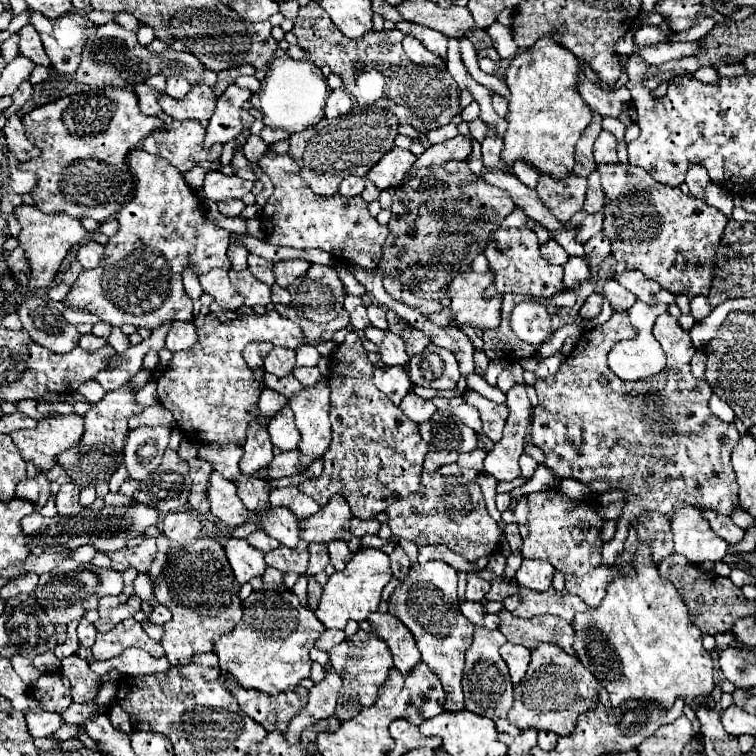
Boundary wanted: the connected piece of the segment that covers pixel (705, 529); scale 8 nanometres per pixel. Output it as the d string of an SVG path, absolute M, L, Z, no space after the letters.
M694 505L676 507L672 535L674 553L688 557L688 561L692 563L722 561L728 551L728 543L712 531L702 511Z

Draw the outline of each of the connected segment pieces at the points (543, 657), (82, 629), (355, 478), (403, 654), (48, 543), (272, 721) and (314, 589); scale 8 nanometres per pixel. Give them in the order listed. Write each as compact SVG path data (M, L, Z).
M542 645L532 649L532 659L524 679L514 687L514 703L508 711L508 721L518 729L554 731L568 735L574 731L576 715L584 713L598 701L598 683L576 659L566 655L560 647Z
M82 619L80 625L78 625L78 637L80 637L80 645L92 647L94 641L96 641L96 627L90 621Z
M356 333L346 335L344 343L330 357L330 363L332 443L326 455L322 455L322 475L304 481L298 489L320 505L326 505L338 493L348 501L352 515L372 519L394 501L418 491L428 443L420 437L418 425L372 383L376 367L370 363L362 339Z
M376 611L376 613L370 613L368 623L372 625L372 633L388 643L394 657L394 667L400 673L408 673L420 661L414 637L410 635L410 631L406 631L400 619L396 619L390 613L382 615Z
M132 501L130 505L120 507L108 507L104 505L98 513L78 513L78 515L56 515L56 517L42 517L40 513L32 513L26 519L22 519L22 531L26 531L28 547L32 555L42 555L44 551L62 551L62 549L74 549L80 545L92 545L102 553L112 553L116 549L126 547L130 539L142 537L144 531L152 525L158 525L158 511L154 507L148 507L144 503Z
M220 675L220 683L234 695L240 709L258 721L266 731L286 731L290 721L302 713L308 703L308 689L296 687L294 691L282 691L278 695L268 695L258 689L244 689L236 679Z
M308 575L308 604L311 609L316 610L322 595L322 586L316 582L313 575Z

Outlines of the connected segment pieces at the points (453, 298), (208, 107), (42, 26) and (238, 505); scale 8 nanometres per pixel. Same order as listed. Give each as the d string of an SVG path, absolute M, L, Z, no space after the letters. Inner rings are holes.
M468 269L454 277L448 287L448 299L440 303L452 311L452 319L458 325L470 325L478 329L494 329L500 325L500 305L502 295L486 299L484 291L492 283L494 271L476 273Z
M194 85L184 99L172 99L166 93L162 93L160 105L162 105L162 111L176 121L194 119L194 121L204 123L204 121L210 121L210 117L214 115L216 99L218 97L214 95L212 87Z
M26 9L26 11L22 11L20 15L16 15L16 17L10 21L8 31L10 31L10 33L16 33L16 31L18 31L20 27L24 27L26 23L32 23L32 25L36 27L36 31L40 33L40 37L42 37L42 43L44 43L44 49L46 49L46 53L48 53L48 57L50 57L50 61L52 61L52 67L58 69L60 73L70 75L70 73L76 71L76 65L78 65L78 61L80 61L82 47L84 47L86 39L94 33L94 25L102 25L102 23L114 21L114 15L112 15L112 13L104 13L104 11L96 11L96 9L88 11L86 17L80 15L80 13L76 13L76 11L72 11L70 15L64 15L62 19L46 19L44 15L38 15L36 11L34 11L32 17L30 17L30 9Z
M216 471L210 475L210 489L208 489L208 499L210 499L210 511L224 521L228 527L240 527L246 523L248 509L244 507L242 499L238 497L238 489L234 483L222 479Z

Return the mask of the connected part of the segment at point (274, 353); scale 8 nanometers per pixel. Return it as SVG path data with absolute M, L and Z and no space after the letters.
M274 347L266 357L264 357L264 371L276 375L276 377L284 377L290 375L294 369L294 351L286 349L286 347Z

